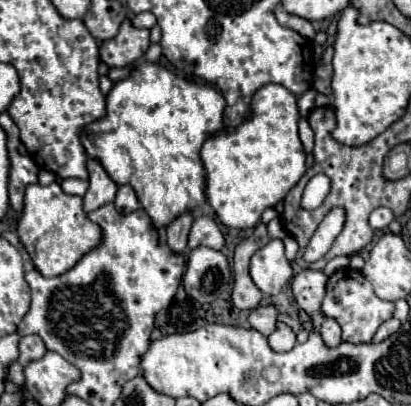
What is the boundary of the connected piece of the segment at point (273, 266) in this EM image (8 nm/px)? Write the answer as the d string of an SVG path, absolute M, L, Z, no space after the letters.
M279 238L269 240L267 246L251 258L251 278L263 294L279 294L291 276L293 268L285 258L283 242Z

